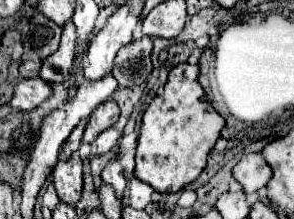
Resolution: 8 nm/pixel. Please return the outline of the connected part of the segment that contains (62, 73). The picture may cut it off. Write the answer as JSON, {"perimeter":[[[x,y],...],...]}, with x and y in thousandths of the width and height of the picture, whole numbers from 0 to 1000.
{"perimeter":[[[224,100],[224,119],[211,128],[211,174],[204,174],[204,210],[184,247],[170,247],[170,265],[156,265],[156,283],[136,311],[136,347],[156,374],[211,374],[231,356],[245,283],[259,256],[259,137],[252,137],[252,100]]]}

